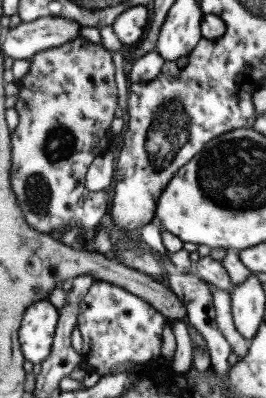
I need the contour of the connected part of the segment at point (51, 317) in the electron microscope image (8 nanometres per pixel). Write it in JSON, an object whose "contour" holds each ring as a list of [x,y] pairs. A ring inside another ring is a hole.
{"contour":[[[48,300],[33,303],[23,314],[18,332],[22,354],[27,361],[37,365],[49,357],[54,341],[60,309]]]}

